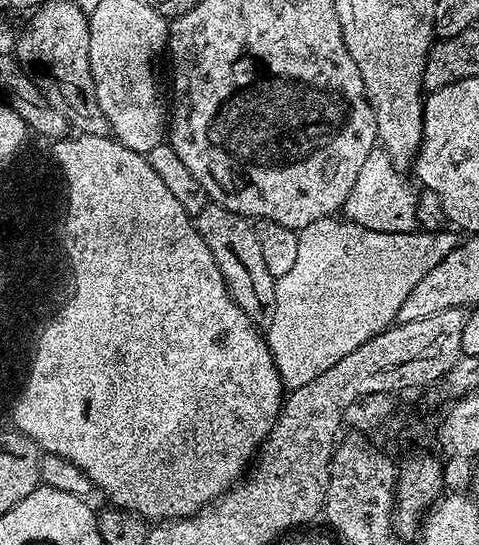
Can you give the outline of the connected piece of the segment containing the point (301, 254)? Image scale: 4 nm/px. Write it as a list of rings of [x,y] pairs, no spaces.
[[[337,217],[301,228],[295,265],[276,279],[275,313],[267,328],[269,351],[282,384],[289,389],[307,385],[390,326],[407,293],[457,246],[458,236],[449,231],[379,233]]]

